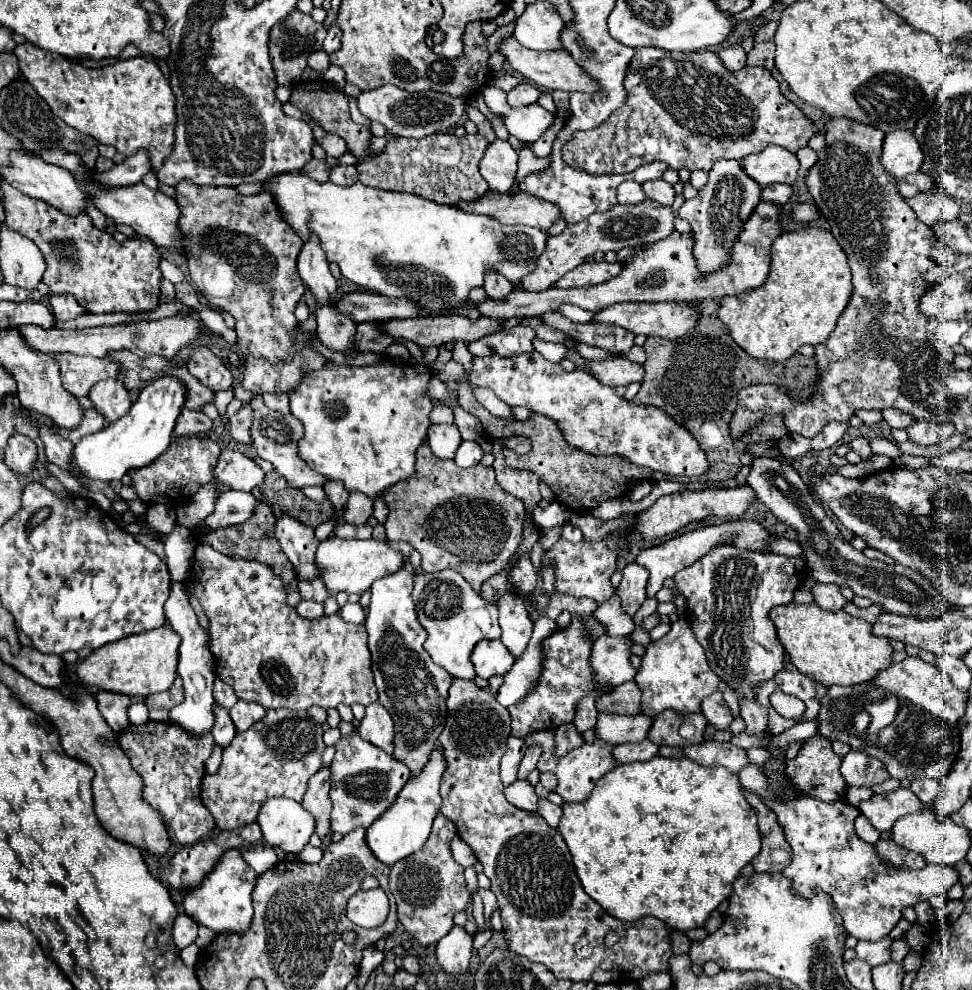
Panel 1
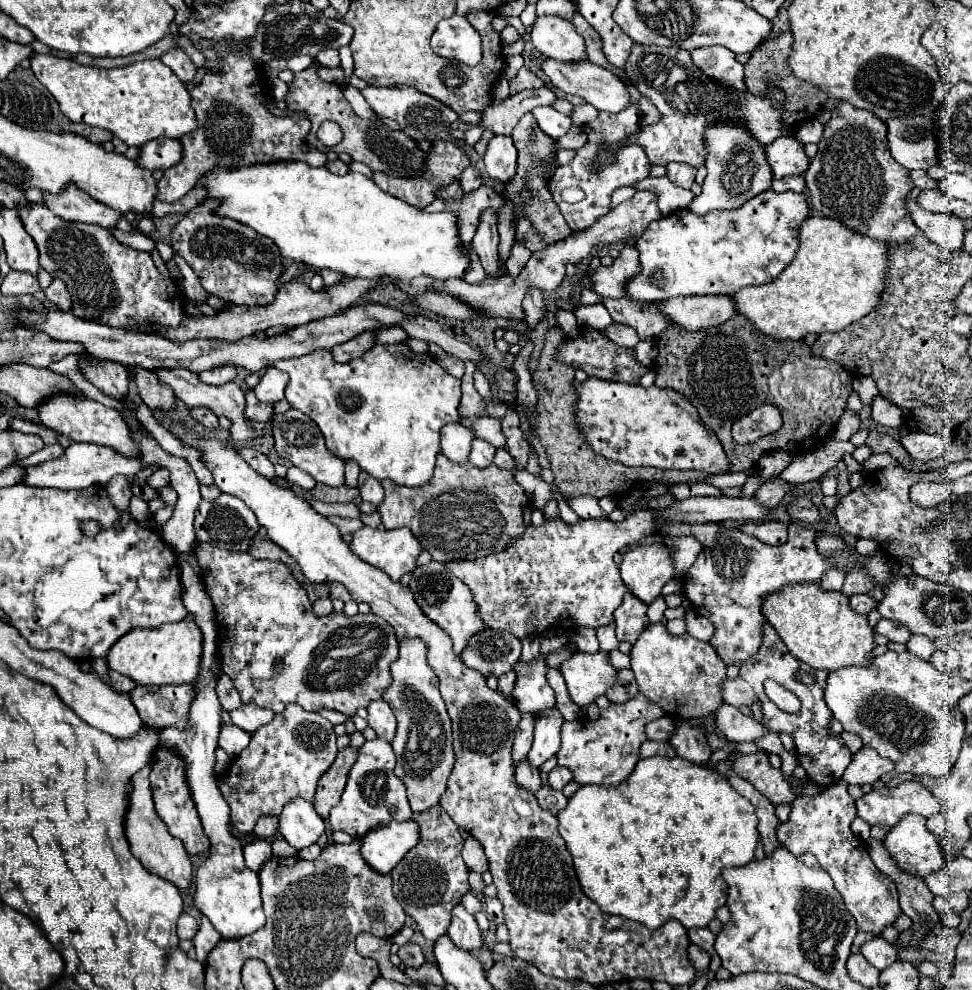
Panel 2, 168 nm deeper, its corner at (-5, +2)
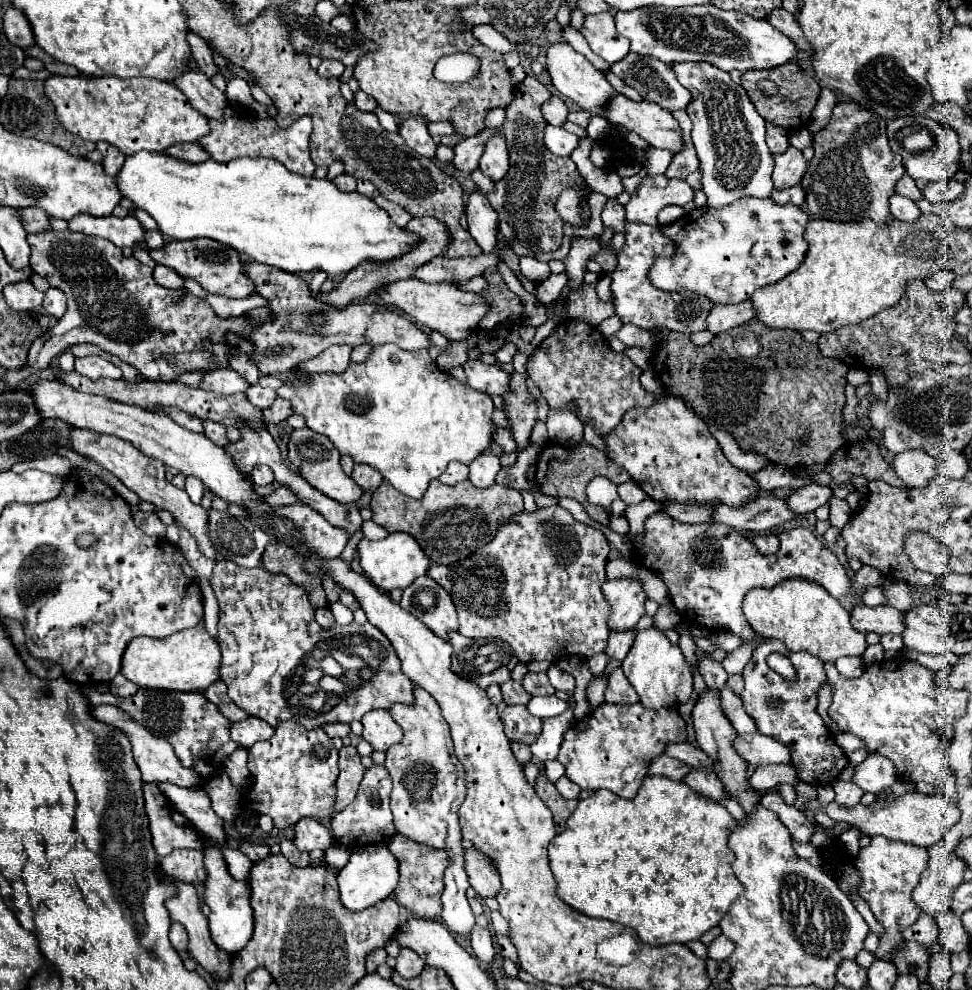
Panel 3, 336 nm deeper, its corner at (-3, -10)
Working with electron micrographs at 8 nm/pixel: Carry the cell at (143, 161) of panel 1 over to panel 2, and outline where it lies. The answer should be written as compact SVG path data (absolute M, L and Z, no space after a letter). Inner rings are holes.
M157 138L141 148L141 156L137 158L137 164L141 164L141 168L149 168L153 172L157 168L167 170L173 164L177 164L179 160L181 160L179 140Z

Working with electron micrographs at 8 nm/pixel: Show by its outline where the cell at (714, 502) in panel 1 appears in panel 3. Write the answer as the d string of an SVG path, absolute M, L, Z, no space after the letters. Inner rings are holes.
M807 484L807 486L799 488L797 492L793 492L787 498L787 504L797 514L807 514L807 512L815 512L819 506L825 506L829 502L829 498L831 498L831 488L829 486Z

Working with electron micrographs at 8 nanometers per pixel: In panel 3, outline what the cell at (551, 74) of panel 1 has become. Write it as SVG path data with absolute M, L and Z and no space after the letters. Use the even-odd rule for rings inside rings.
M615 96L607 108L607 120L623 124L631 132L637 132L651 146L669 150L673 154L685 148L683 130L669 110L655 102L633 102L625 96Z

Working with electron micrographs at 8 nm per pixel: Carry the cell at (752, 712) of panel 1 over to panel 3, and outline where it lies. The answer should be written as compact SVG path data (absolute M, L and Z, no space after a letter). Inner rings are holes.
M701 656L701 658L697 660L697 666L699 666L699 672L703 674L705 684L707 684L709 688L723 690L723 686L727 684L727 672L723 670L723 666L721 666L717 660L713 660L713 658L709 658L709 656Z

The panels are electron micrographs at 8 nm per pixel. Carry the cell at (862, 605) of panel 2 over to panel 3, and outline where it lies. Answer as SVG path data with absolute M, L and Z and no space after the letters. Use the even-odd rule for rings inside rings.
M859 606L851 612L851 626L859 632L875 632L875 634L903 634L903 616L905 612L893 606L877 606L867 608Z

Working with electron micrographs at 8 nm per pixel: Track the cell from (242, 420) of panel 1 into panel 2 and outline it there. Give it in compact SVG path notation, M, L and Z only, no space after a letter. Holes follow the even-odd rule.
M249 390L245 396L247 396L245 418L247 418L249 422L269 422L269 418L273 416L273 404L259 402L251 390Z

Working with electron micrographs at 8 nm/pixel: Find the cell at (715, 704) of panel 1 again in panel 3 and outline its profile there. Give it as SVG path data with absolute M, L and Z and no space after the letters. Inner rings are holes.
M761 732L737 736L733 742L733 748L747 764L755 768L767 766L767 764L791 764L787 748L777 740L763 736Z

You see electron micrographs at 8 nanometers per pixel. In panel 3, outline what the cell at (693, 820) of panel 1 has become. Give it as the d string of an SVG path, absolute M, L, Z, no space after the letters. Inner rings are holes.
M647 776L639 794L631 800L619 798L609 790L597 790L589 798L579 800L575 812L565 822L565 830L551 840L549 860L559 898L585 916L605 918L633 928L639 940L649 946L699 940L719 924L743 892L731 870L735 854L727 846L733 828L737 828L737 820L721 802L705 800L685 782Z

